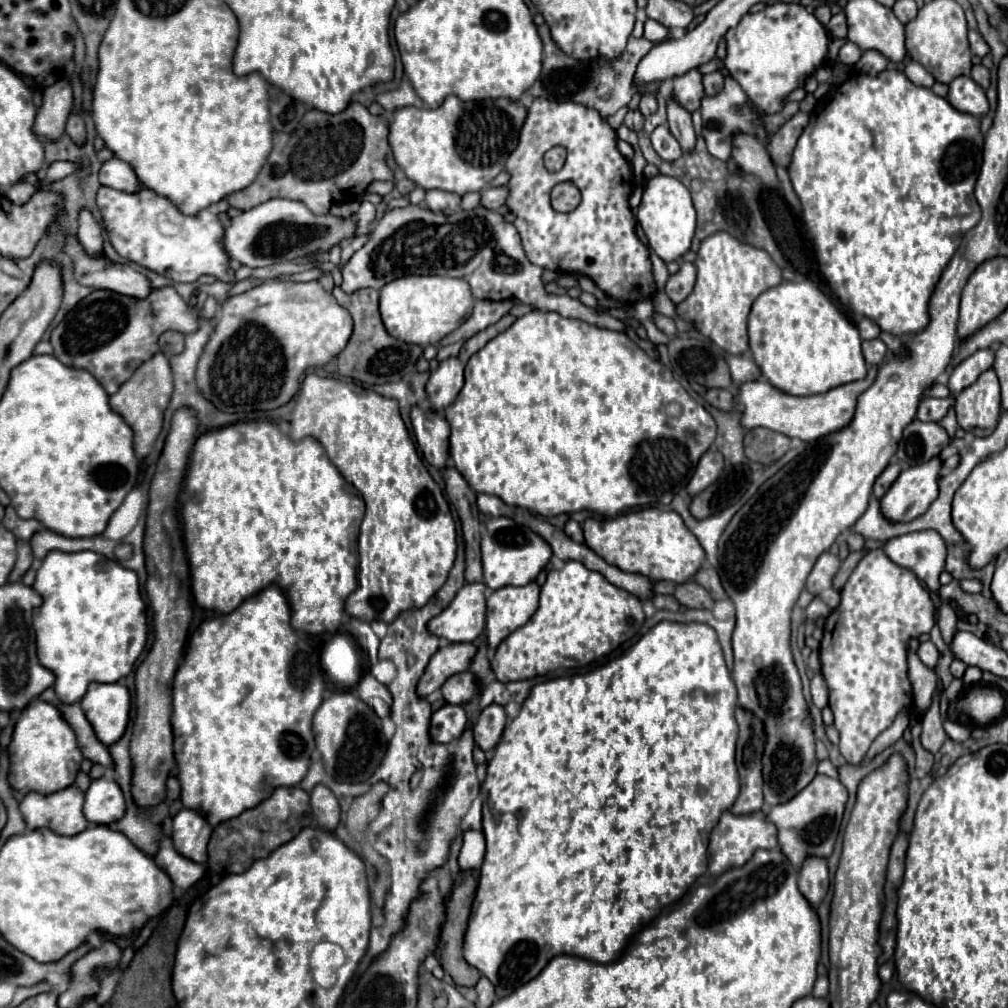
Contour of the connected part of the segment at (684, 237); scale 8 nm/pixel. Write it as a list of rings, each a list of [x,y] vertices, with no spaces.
[[[657,175],[647,181],[641,205],[637,209],[637,221],[649,241],[651,251],[655,251],[665,263],[679,261],[689,249],[695,235],[695,207],[689,189],[675,177]]]

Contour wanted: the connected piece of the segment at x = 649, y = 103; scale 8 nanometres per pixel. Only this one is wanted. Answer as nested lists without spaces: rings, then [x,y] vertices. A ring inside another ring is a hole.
[[[643,93],[643,95],[641,95],[641,101],[639,101],[639,111],[641,111],[645,117],[649,117],[651,113],[655,113],[655,111],[657,111],[657,99],[655,99],[655,95]]]

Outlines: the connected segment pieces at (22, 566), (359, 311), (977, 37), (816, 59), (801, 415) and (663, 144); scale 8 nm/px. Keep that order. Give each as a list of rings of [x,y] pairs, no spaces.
[[[17,541],[17,563],[9,575],[9,581],[15,583],[15,581],[21,581],[21,577],[25,575],[25,571],[31,567],[31,561],[33,561],[33,553],[31,553],[31,547],[27,541]]]
[[[333,287],[331,295],[337,299],[337,303],[341,307],[345,307],[351,313],[351,317],[355,321],[355,329],[353,329],[353,335],[351,335],[347,347],[337,355],[337,373],[339,375],[351,377],[363,385],[373,387],[373,385],[383,385],[383,383],[391,383],[391,381],[401,381],[409,373],[415,371],[415,363],[421,357],[423,349],[419,345],[397,341],[385,331],[381,315],[379,315],[379,291],[361,289],[361,291],[355,291],[353,295],[347,295],[341,291],[341,287]]]
[[[975,29],[969,31],[969,43],[971,43],[971,53],[977,55],[977,57],[985,57],[989,53],[989,45],[987,41],[983,39],[983,35]]]
[[[773,3],[767,5],[763,11],[759,13],[747,13],[737,27],[729,29],[725,35],[727,41],[727,57],[723,61],[725,69],[729,71],[729,75],[743,87],[743,91],[747,93],[747,97],[767,115],[779,113],[785,103],[787,97],[793,89],[803,87],[805,81],[817,73],[817,69],[827,63],[827,53],[829,53],[829,35],[825,31],[825,27],[817,21],[815,15],[807,13],[803,5],[799,3]]]
[[[873,367],[863,381],[845,383],[845,385],[839,385],[839,387],[829,389],[827,393],[809,395],[809,397],[793,397],[793,395],[787,395],[787,393],[775,389],[771,383],[767,383],[763,379],[755,379],[755,381],[741,383],[739,389],[737,389],[737,393],[735,393],[737,403],[743,405],[741,425],[745,429],[765,427],[765,429],[777,431],[781,435],[787,435],[791,439],[797,437],[801,441],[815,441],[815,439],[819,439],[823,435],[829,435],[829,433],[845,427],[853,419],[857,395],[861,391],[865,391],[873,383],[875,373],[877,373],[877,369]]]
[[[659,125],[653,133],[651,133],[651,143],[653,143],[653,149],[657,151],[657,155],[669,163],[677,161],[683,153],[681,153],[681,147],[677,143],[677,139],[669,133],[669,129],[665,125]]]

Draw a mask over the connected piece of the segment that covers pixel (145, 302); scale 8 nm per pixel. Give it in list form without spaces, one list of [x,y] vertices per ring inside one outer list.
[[[171,285],[153,289],[151,295],[145,299],[131,299],[131,297],[117,299],[113,291],[93,291],[85,299],[81,299],[81,303],[73,307],[73,311],[69,311],[69,317],[65,315],[65,319],[55,327],[55,331],[51,331],[51,345],[55,349],[53,355],[61,363],[69,367],[87,369],[103,385],[103,389],[111,395],[111,393],[117,393],[117,389],[135,373],[135,369],[141,363],[145,363],[159,351],[159,337],[165,331],[173,329],[173,331],[189,335],[197,331],[197,327],[199,327],[199,321],[193,315],[191,307],[181,299],[181,295]]]

